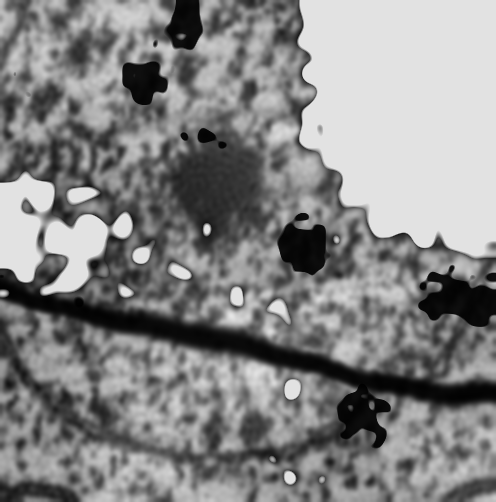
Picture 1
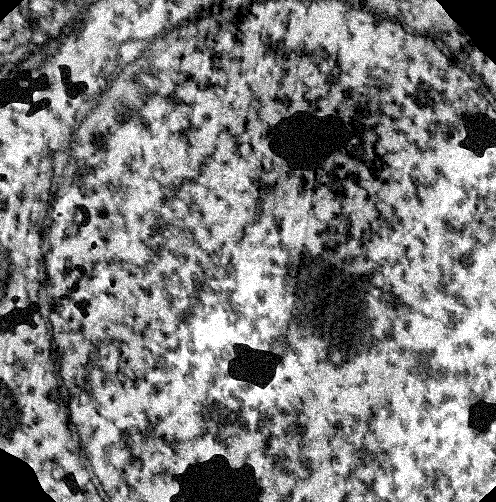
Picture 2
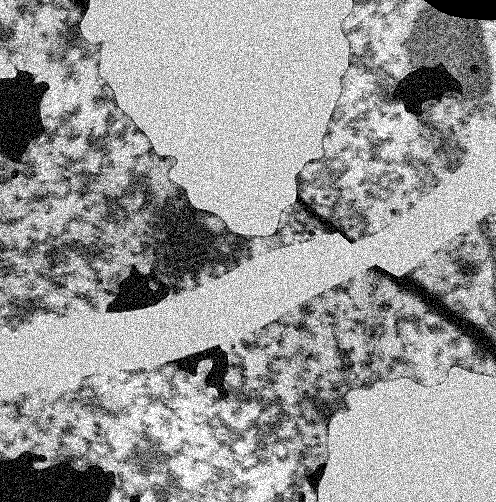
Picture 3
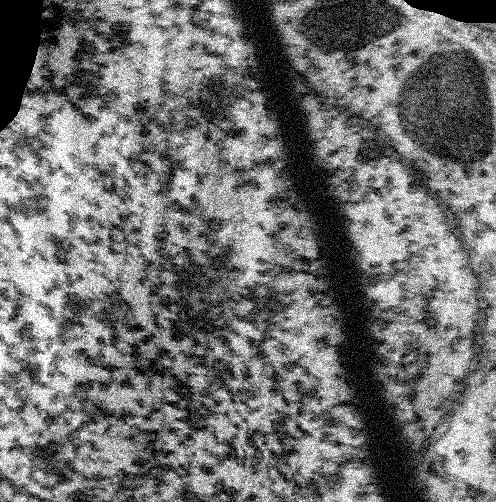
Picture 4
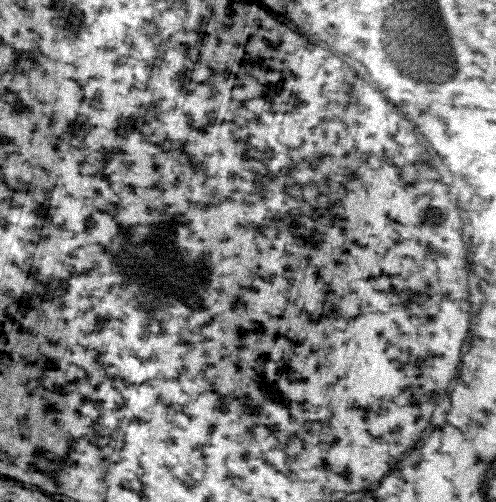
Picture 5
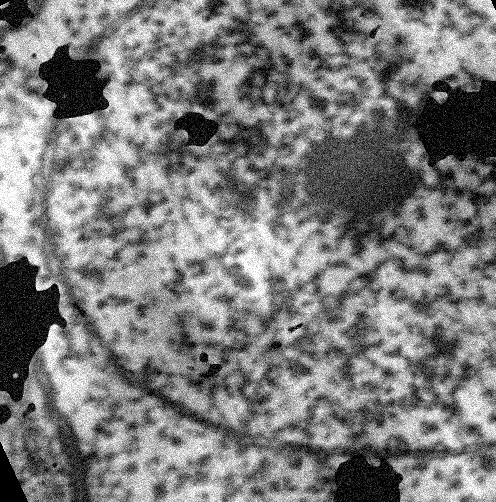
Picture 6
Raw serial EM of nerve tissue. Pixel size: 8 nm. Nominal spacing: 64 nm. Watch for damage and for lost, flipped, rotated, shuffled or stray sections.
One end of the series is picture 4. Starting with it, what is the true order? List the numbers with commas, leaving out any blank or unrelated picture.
4, 3, 5, 2, 1, 6

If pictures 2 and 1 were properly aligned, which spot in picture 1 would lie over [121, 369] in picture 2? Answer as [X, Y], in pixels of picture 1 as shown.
[421, 268]

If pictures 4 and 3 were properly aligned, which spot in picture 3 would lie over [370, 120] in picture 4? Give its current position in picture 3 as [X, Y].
[384, 71]

